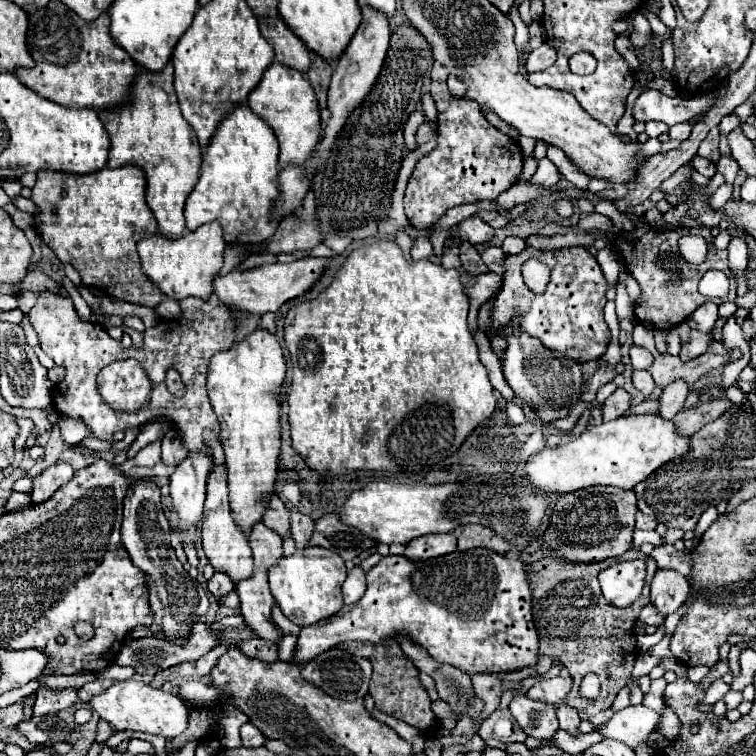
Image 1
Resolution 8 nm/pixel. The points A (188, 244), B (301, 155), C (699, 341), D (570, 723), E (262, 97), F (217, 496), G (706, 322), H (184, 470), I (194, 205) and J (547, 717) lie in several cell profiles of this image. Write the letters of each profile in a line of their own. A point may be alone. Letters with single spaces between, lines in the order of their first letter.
A
B E
C
D
F
G
H
I
J

